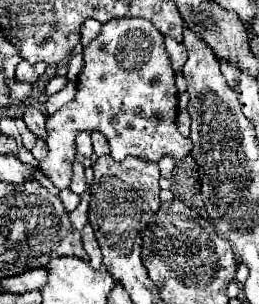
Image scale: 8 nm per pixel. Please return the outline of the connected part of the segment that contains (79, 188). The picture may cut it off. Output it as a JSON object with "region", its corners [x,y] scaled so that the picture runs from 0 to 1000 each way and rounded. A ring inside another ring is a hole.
{"region":[[[286,536],[286,556],[278,556],[278,602],[270,602],[270,622],[301,641],[317,641],[332,628],[332,595],[324,595],[324,549],[317,536]]]}

